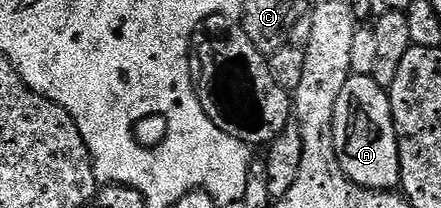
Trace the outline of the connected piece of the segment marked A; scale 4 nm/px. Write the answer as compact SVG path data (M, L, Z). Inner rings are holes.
M351 75L346 86L342 86L342 94L338 94L338 106L334 106L334 146L342 170L358 186L379 192L400 188L400 151L390 98L385 88L378 86L378 82L372 75Z

